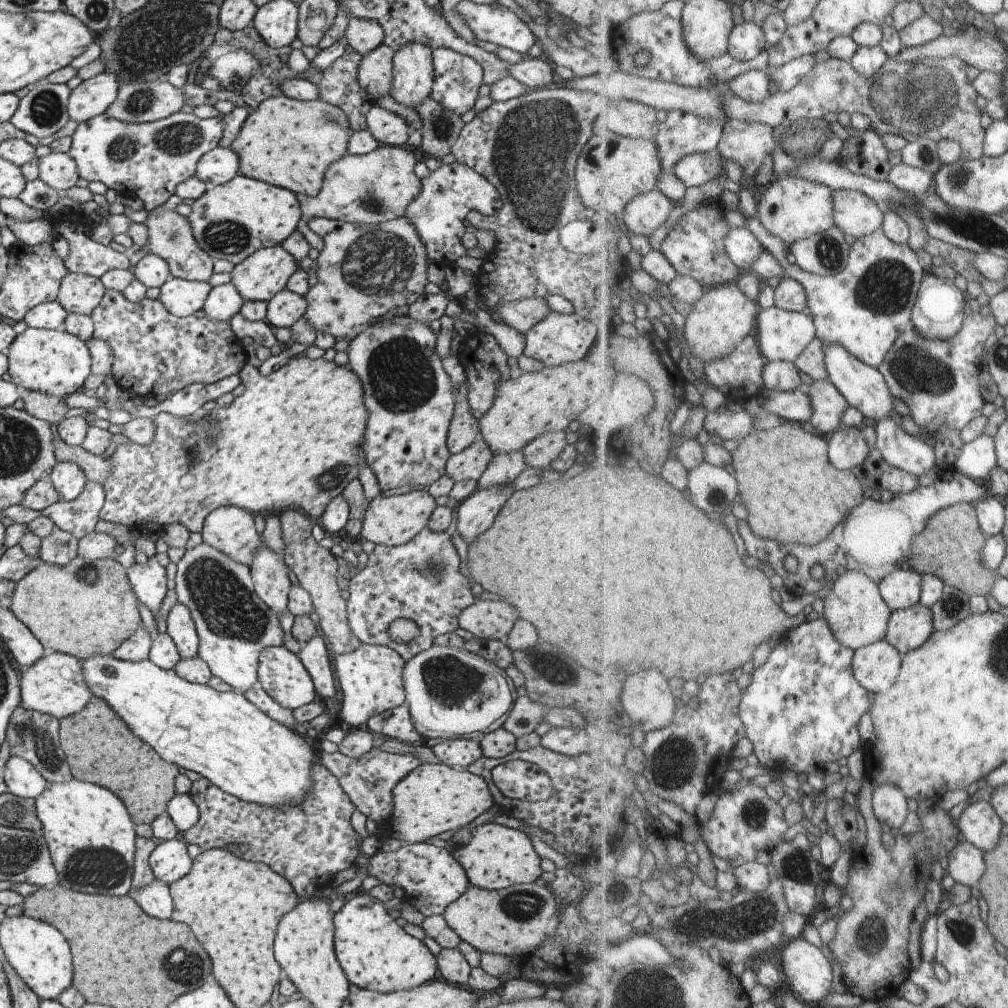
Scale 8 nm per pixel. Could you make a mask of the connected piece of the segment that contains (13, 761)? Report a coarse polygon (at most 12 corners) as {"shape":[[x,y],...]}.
{"shape":[[20,756],[6,762],[8,791],[36,800],[48,788],[44,776]]}

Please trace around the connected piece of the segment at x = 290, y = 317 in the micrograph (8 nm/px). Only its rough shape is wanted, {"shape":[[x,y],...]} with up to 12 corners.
{"shape":[[284,289],[267,303],[266,322],[291,328],[306,313],[304,297]]}

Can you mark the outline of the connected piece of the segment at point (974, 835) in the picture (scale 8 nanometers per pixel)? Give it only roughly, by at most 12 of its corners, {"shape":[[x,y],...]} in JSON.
{"shape":[[992,801],[965,810],[963,839],[988,852],[1006,823]]}

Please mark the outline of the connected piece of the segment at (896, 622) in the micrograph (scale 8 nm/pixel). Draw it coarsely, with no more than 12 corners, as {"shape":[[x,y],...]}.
{"shape":[[921,603],[895,612],[887,640],[908,654],[936,632]]}

